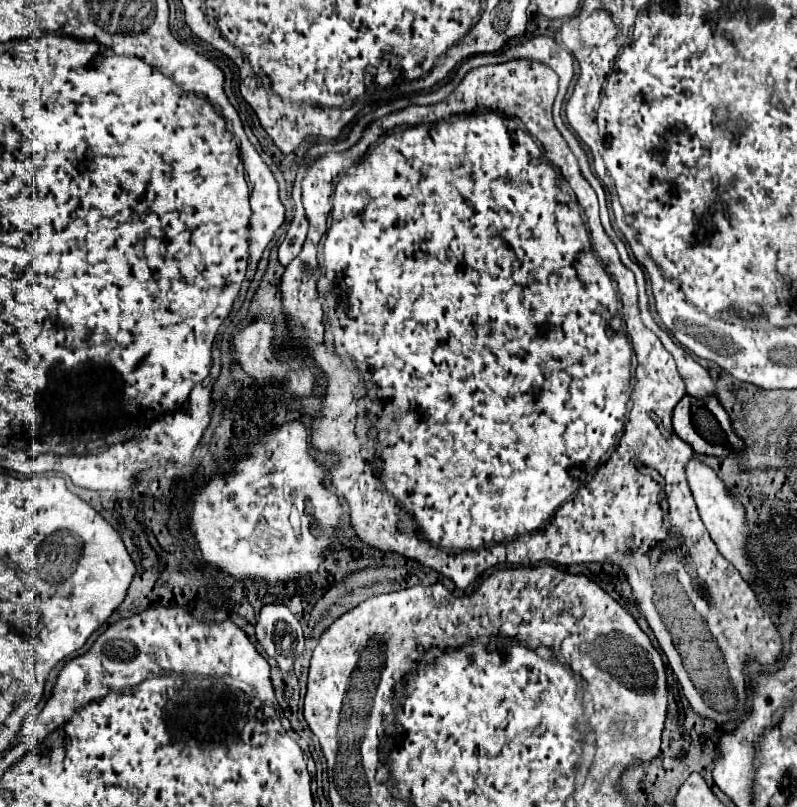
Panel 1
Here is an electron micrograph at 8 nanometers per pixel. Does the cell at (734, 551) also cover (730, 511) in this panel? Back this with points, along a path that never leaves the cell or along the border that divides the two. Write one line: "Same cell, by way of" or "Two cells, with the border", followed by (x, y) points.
Same cell, by way of (734, 531)

